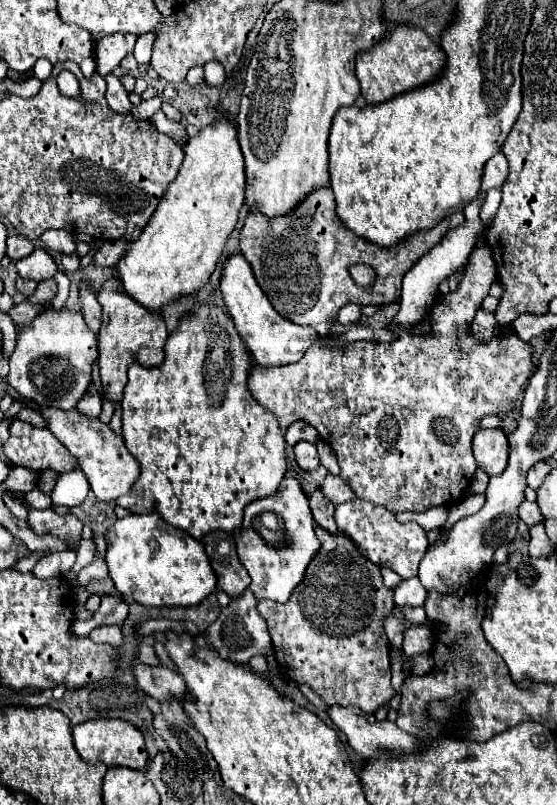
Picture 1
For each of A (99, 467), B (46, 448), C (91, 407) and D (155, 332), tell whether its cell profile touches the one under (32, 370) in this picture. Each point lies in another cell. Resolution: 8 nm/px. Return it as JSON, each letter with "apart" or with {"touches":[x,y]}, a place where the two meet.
{"A":{"touches":[50,405]},"B":"apart","C":{"touches":[84,395]},"D":{"touches":[98,349]}}

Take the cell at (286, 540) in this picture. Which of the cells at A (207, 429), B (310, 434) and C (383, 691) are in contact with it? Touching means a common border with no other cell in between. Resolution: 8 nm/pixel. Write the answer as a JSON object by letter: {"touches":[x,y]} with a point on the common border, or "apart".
{"A":{"touches":[255,500]},"B":"apart","C":{"touches":[303,574]}}

